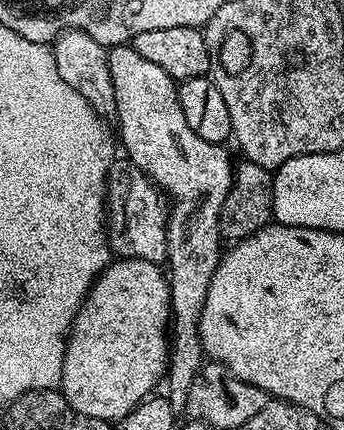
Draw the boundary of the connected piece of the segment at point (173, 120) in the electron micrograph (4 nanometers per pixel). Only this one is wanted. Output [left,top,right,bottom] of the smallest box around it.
[108,45,234,413]

